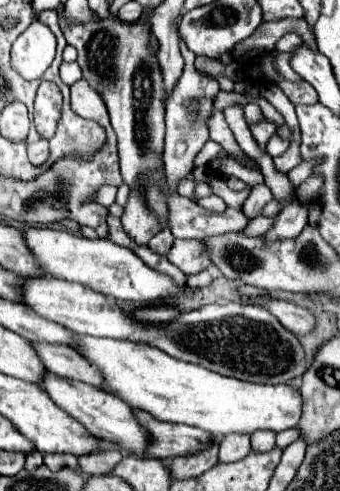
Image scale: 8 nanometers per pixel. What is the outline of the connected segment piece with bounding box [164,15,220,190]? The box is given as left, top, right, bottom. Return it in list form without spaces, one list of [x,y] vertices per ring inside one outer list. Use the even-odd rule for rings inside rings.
[[[179,15],[175,21],[175,29],[179,36],[179,47],[181,53],[185,57],[193,56],[192,58],[186,58],[186,68],[184,68],[184,74],[182,78],[178,80],[174,92],[170,94],[168,102],[166,102],[166,146],[164,146],[164,164],[166,164],[166,178],[168,178],[168,184],[170,184],[170,190],[176,190],[176,184],[182,180],[182,178],[188,178],[190,170],[192,170],[192,160],[196,156],[196,152],[206,144],[208,140],[208,118],[214,110],[212,106],[212,100],[214,96],[218,94],[220,86],[216,84],[216,80],[212,76],[206,76],[206,74],[200,74],[194,70],[194,61],[196,55],[190,51],[179,32],[179,24],[182,19],[182,15]]]

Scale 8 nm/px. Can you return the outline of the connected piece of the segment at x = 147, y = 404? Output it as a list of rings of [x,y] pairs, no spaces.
[[[78,336],[78,340],[82,340],[82,348],[78,348],[78,352],[102,368],[102,376],[106,384],[110,384],[110,392],[120,396],[132,408],[158,416],[158,420],[196,426],[212,436],[226,436],[252,434],[256,430],[282,432],[294,428],[302,416],[304,398],[288,384],[272,386],[226,378],[198,364],[174,360],[158,348],[128,340],[92,336]]]

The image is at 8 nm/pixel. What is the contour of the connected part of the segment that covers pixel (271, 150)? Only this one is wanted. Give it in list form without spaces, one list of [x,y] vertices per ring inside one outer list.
[[[274,134],[274,136],[268,140],[266,150],[268,150],[268,154],[270,154],[270,156],[278,156],[278,154],[286,152],[286,148],[288,148],[288,146],[290,146],[290,144],[288,144],[286,140],[282,140],[278,134]]]

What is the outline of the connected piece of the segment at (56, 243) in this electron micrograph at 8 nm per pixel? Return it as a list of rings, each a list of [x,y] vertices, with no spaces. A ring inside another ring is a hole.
[[[28,228],[24,236],[28,242],[28,248],[34,252],[40,268],[48,276],[84,284],[116,300],[148,304],[154,300],[180,296],[182,292],[190,290],[188,284],[184,286],[176,284],[170,276],[146,266],[132,250],[122,248],[110,240],[100,240],[100,238],[88,240],[82,236],[70,234],[66,230],[52,230],[52,228]]]

